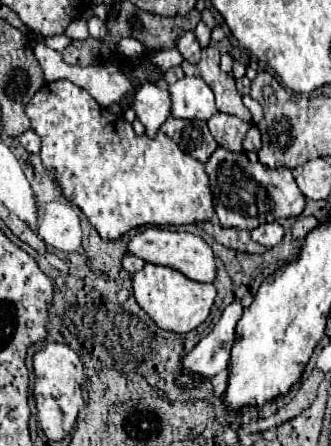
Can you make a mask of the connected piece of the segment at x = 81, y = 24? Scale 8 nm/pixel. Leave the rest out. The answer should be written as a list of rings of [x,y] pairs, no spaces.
[[[75,19],[75,21],[67,27],[65,35],[67,35],[69,39],[87,39],[87,37],[89,37],[87,21],[85,21],[85,19]]]

